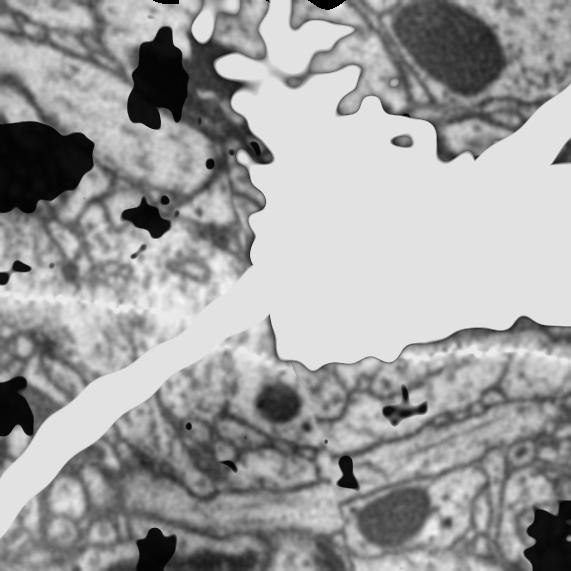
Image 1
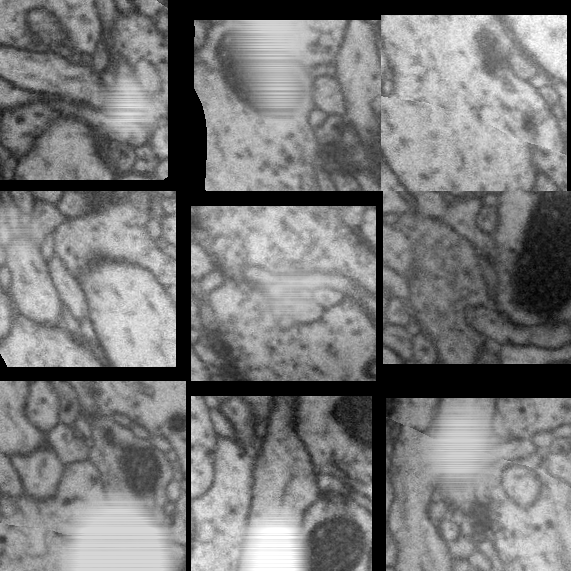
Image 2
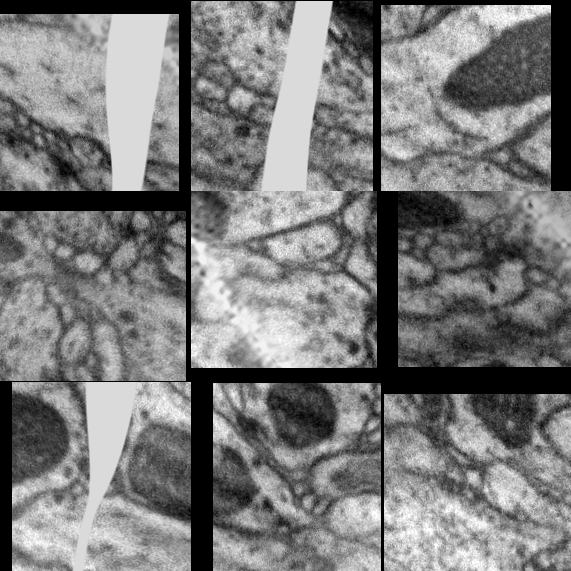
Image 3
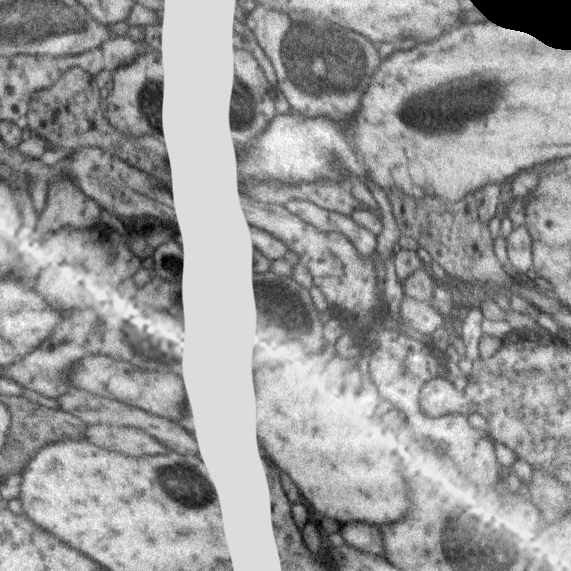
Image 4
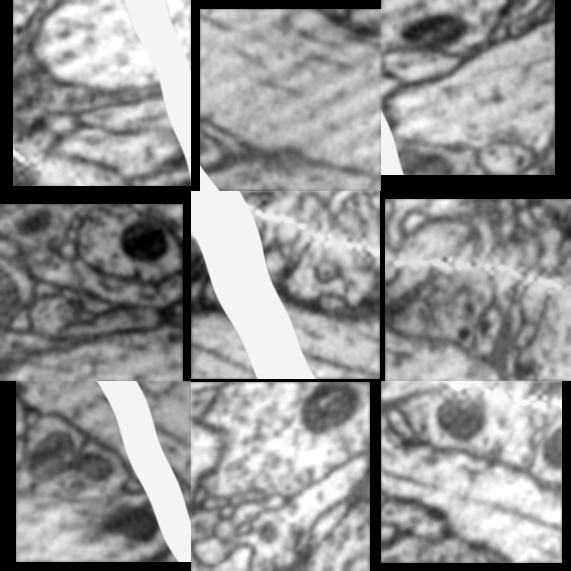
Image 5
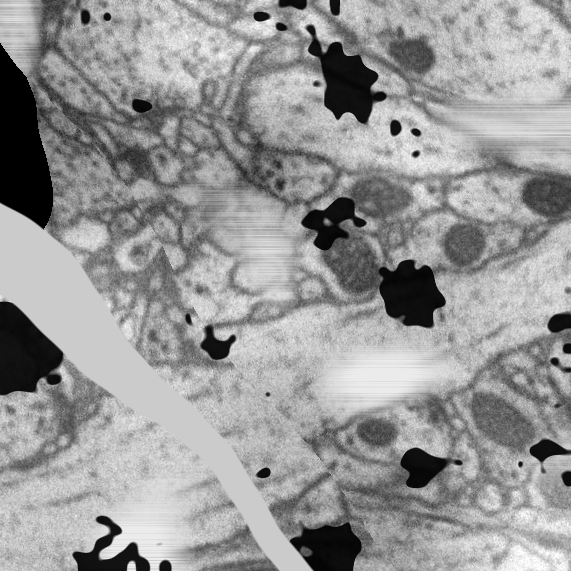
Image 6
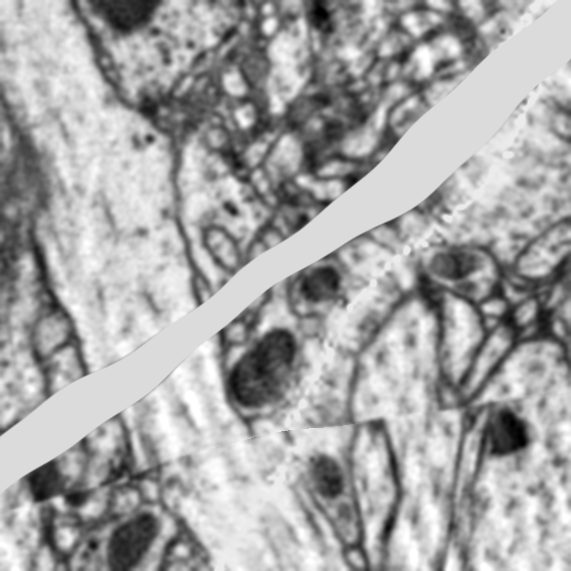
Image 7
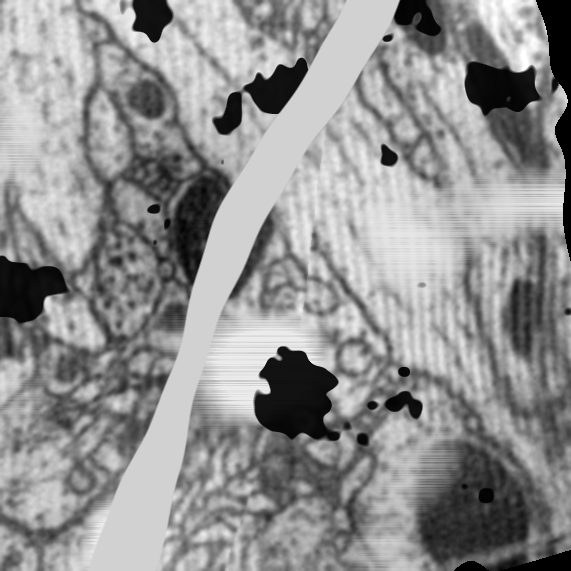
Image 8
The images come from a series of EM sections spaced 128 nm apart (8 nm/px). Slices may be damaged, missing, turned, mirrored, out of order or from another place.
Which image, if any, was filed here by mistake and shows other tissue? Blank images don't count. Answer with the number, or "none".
none

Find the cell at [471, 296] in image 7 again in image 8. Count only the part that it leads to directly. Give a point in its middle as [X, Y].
[61, 368]

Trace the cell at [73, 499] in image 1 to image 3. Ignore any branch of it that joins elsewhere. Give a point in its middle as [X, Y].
[76, 342]

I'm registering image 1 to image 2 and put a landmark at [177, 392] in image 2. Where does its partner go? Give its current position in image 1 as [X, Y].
[261, 393]

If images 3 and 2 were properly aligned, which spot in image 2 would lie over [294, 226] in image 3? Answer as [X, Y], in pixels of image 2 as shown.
[346, 33]

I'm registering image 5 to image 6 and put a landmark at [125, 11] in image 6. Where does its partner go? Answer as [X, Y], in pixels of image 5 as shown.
[304, 390]

